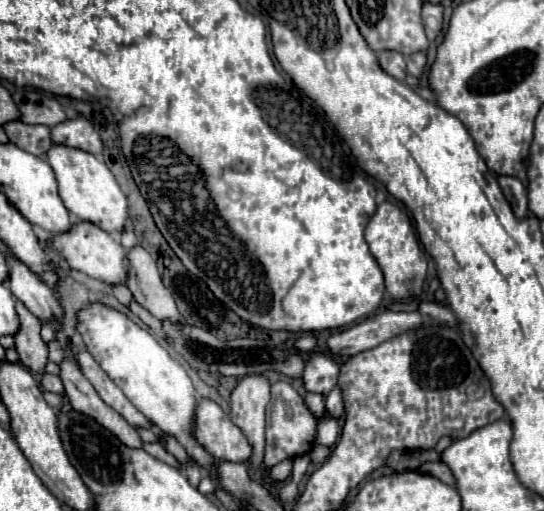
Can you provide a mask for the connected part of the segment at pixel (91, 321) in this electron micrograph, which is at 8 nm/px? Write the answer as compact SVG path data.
M95 302L87 304L77 314L77 332L81 334L89 354L105 370L105 374L123 390L131 404L143 412L151 422L155 422L163 432L173 434L199 466L213 472L215 458L203 450L191 436L197 394L193 390L191 378L185 368L155 340L153 334L137 326L127 314Z

